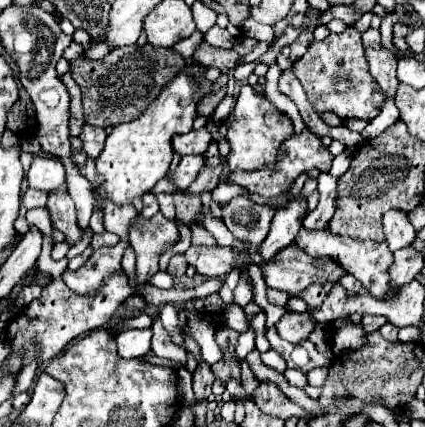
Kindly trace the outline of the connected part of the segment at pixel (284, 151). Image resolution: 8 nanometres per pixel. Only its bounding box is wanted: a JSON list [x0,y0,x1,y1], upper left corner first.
[227,126,333,198]

